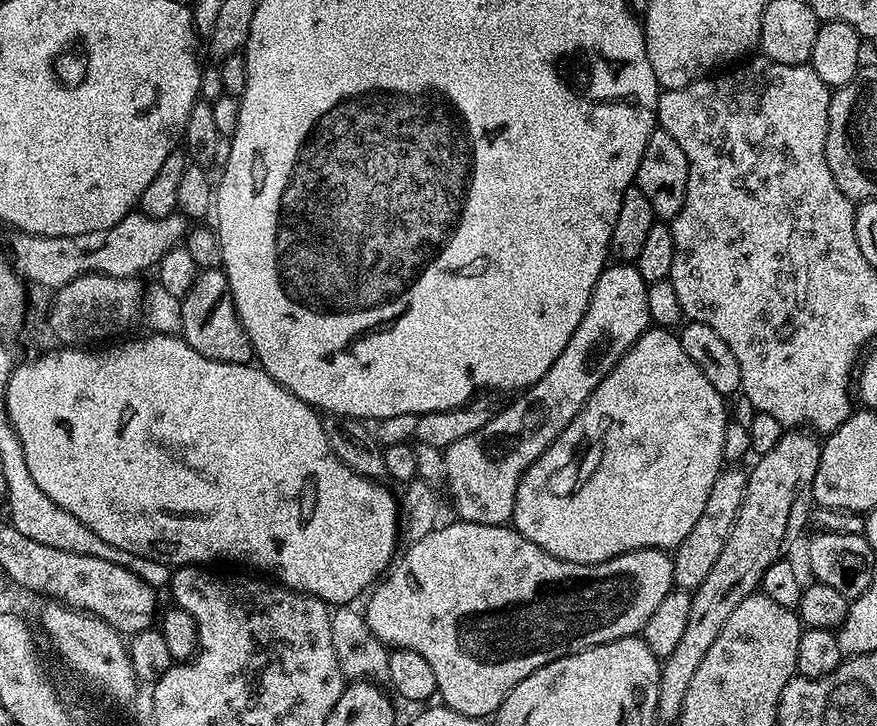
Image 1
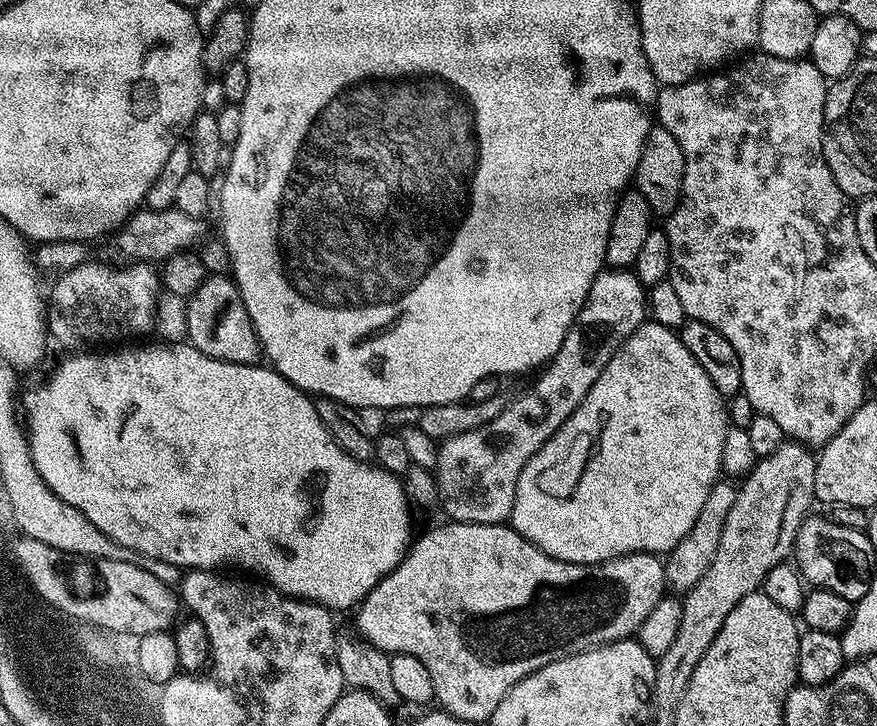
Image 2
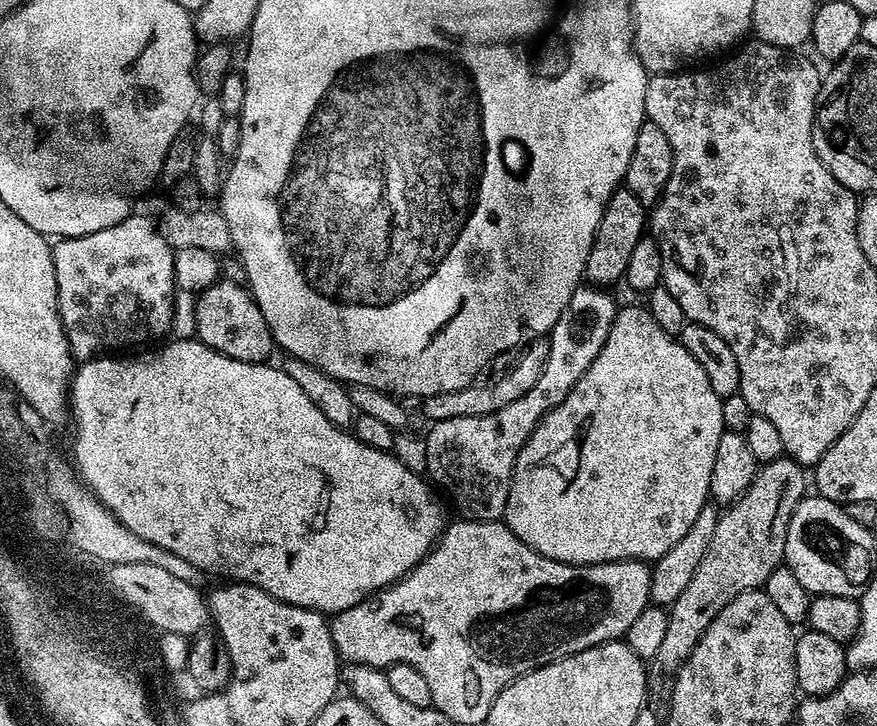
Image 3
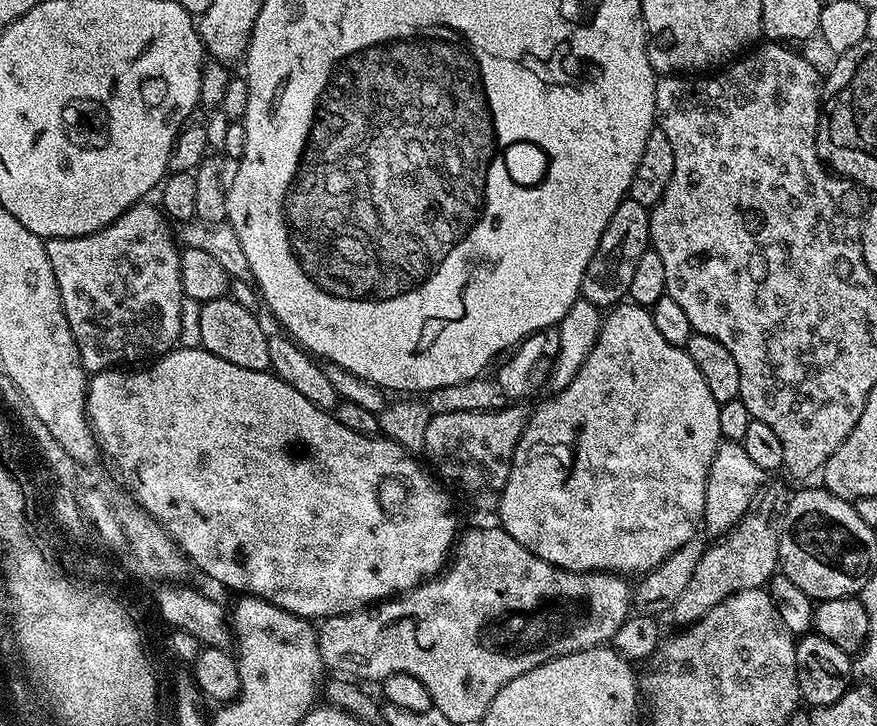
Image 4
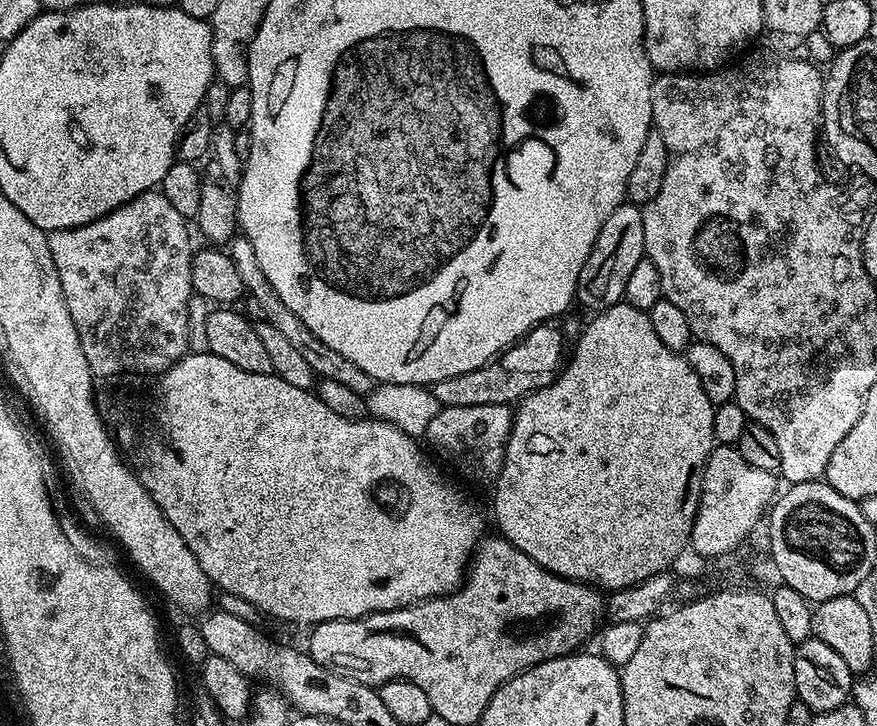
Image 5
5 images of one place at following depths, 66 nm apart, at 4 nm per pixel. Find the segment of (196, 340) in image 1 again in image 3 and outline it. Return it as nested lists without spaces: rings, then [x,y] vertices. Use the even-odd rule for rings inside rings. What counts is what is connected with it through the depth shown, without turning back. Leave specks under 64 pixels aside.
[[[221,278],[205,292],[196,296],[196,335],[195,339],[210,350],[238,362],[262,364],[274,352],[272,333],[264,324],[260,311],[251,292],[243,283]]]

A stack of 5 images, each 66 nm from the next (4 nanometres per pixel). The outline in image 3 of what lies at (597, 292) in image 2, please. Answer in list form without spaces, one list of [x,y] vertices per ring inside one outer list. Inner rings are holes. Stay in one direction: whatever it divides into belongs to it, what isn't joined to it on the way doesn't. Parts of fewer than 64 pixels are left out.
[[[581,286],[572,295],[559,324],[552,328],[552,349],[542,378],[522,398],[502,406],[494,414],[474,418],[435,421],[423,437],[427,475],[433,485],[441,484],[470,520],[500,520],[512,485],[512,467],[522,446],[548,412],[557,408],[598,358],[608,335],[616,325],[618,305],[611,291],[600,286]]]

